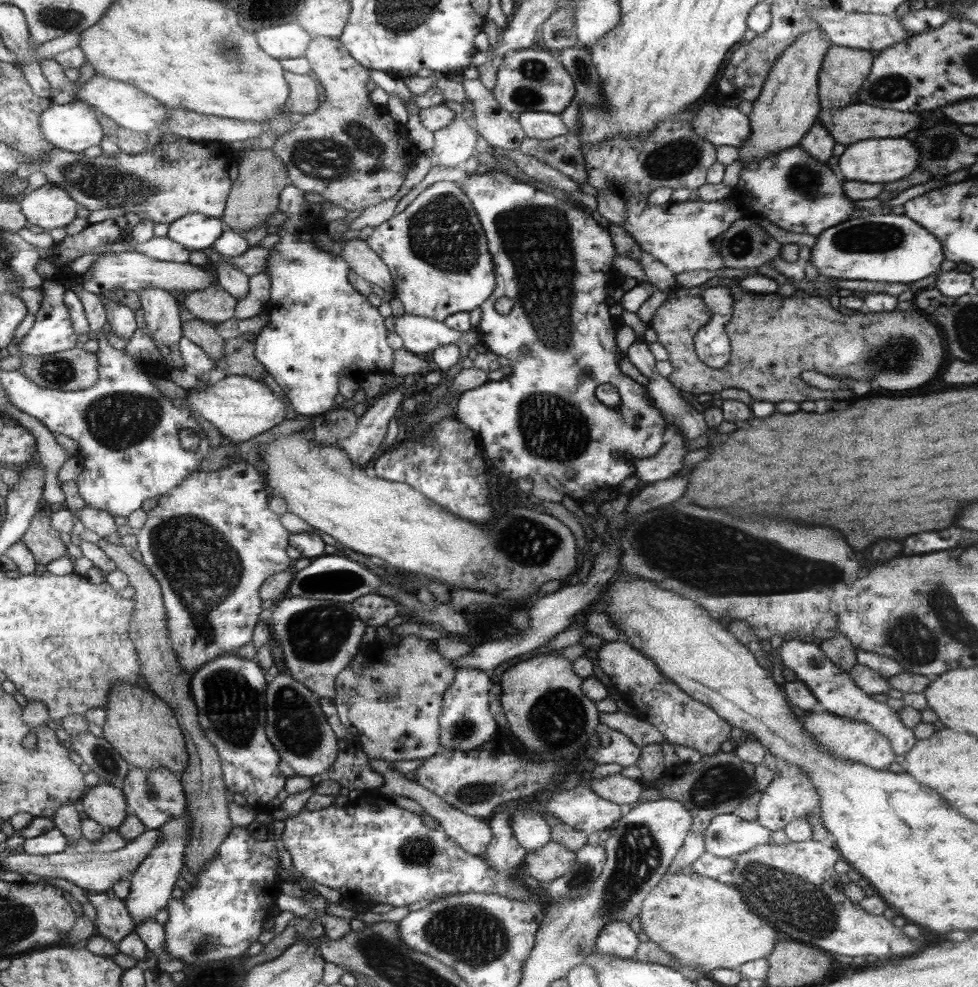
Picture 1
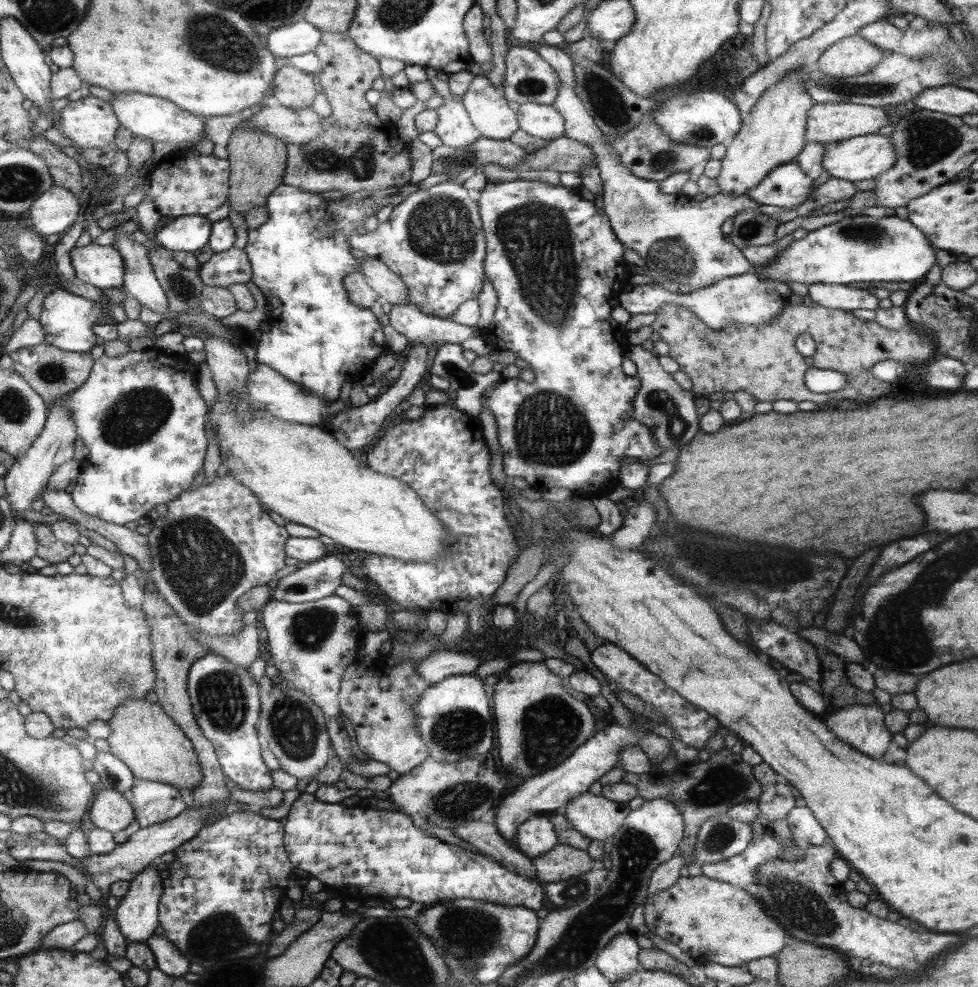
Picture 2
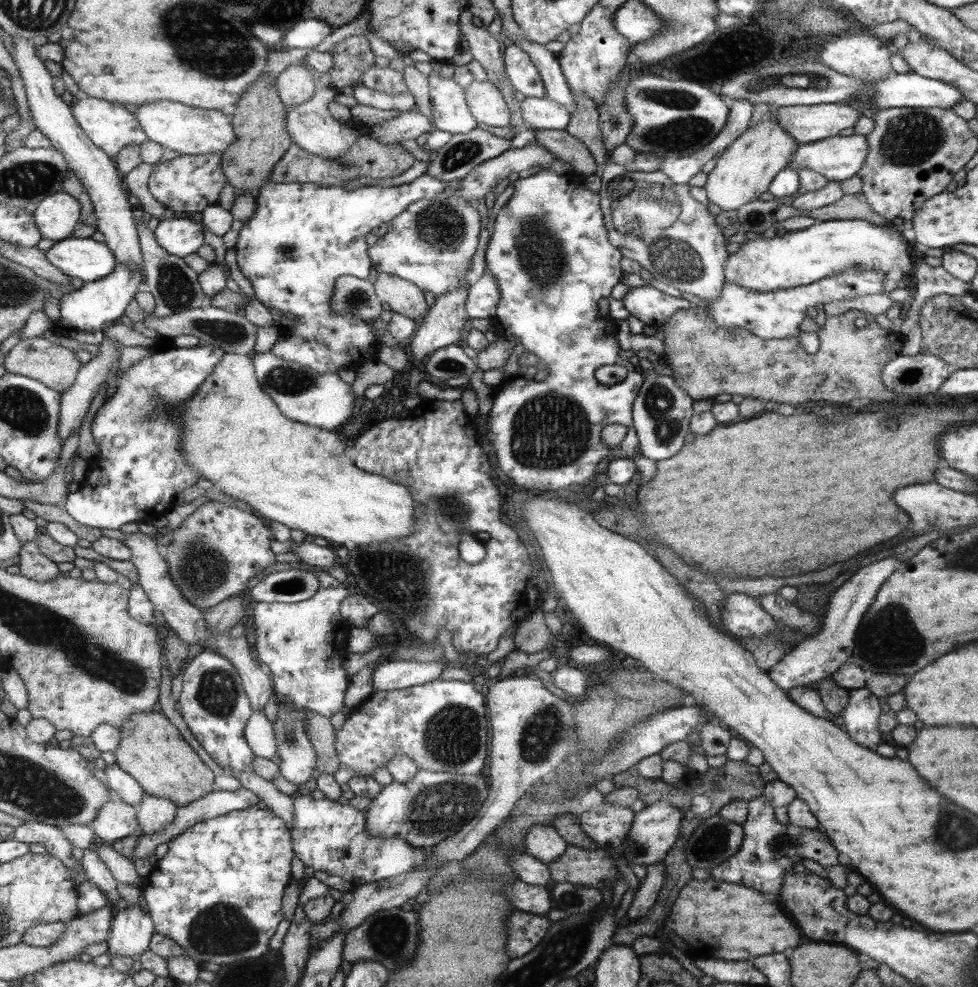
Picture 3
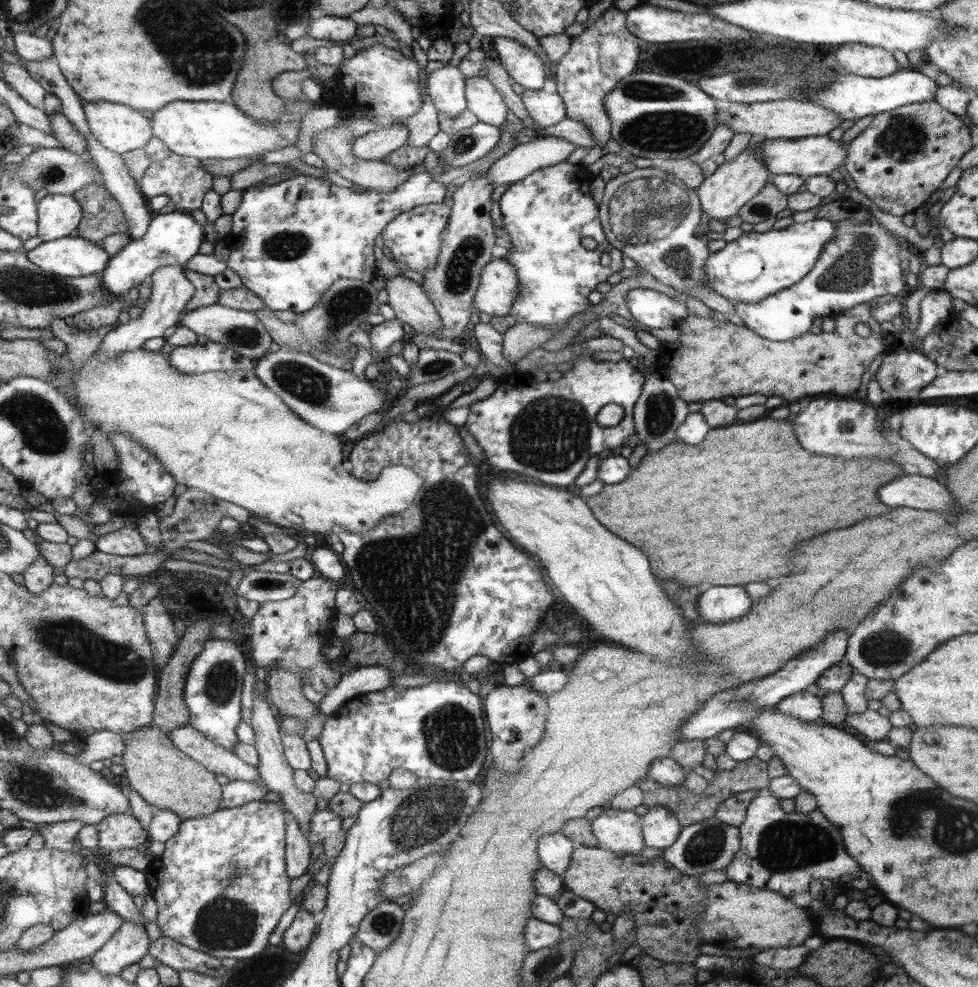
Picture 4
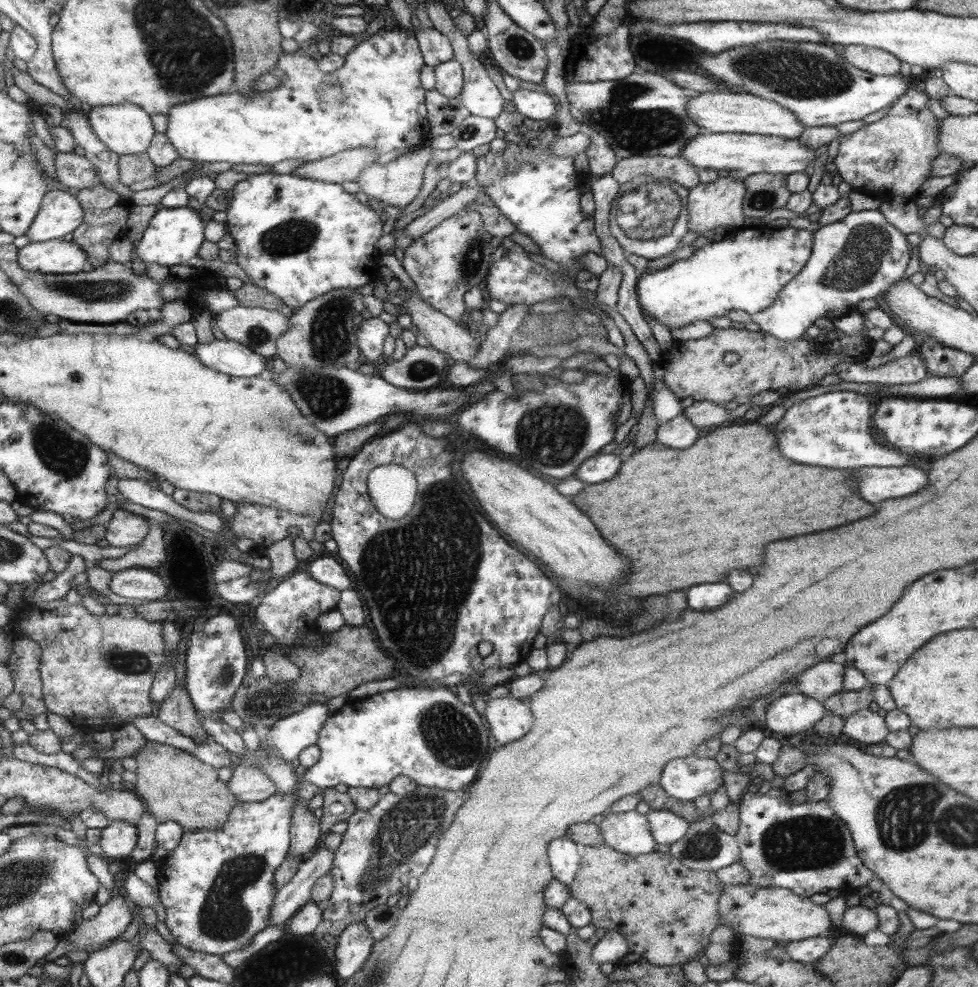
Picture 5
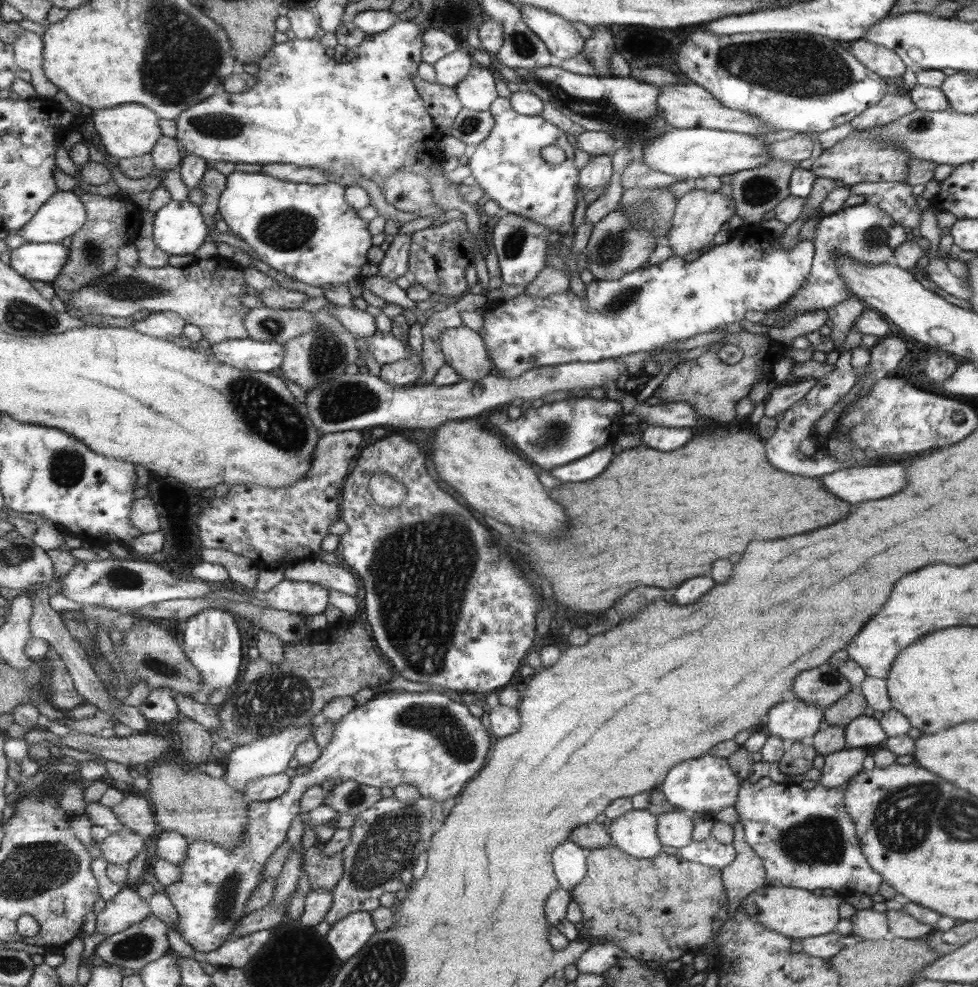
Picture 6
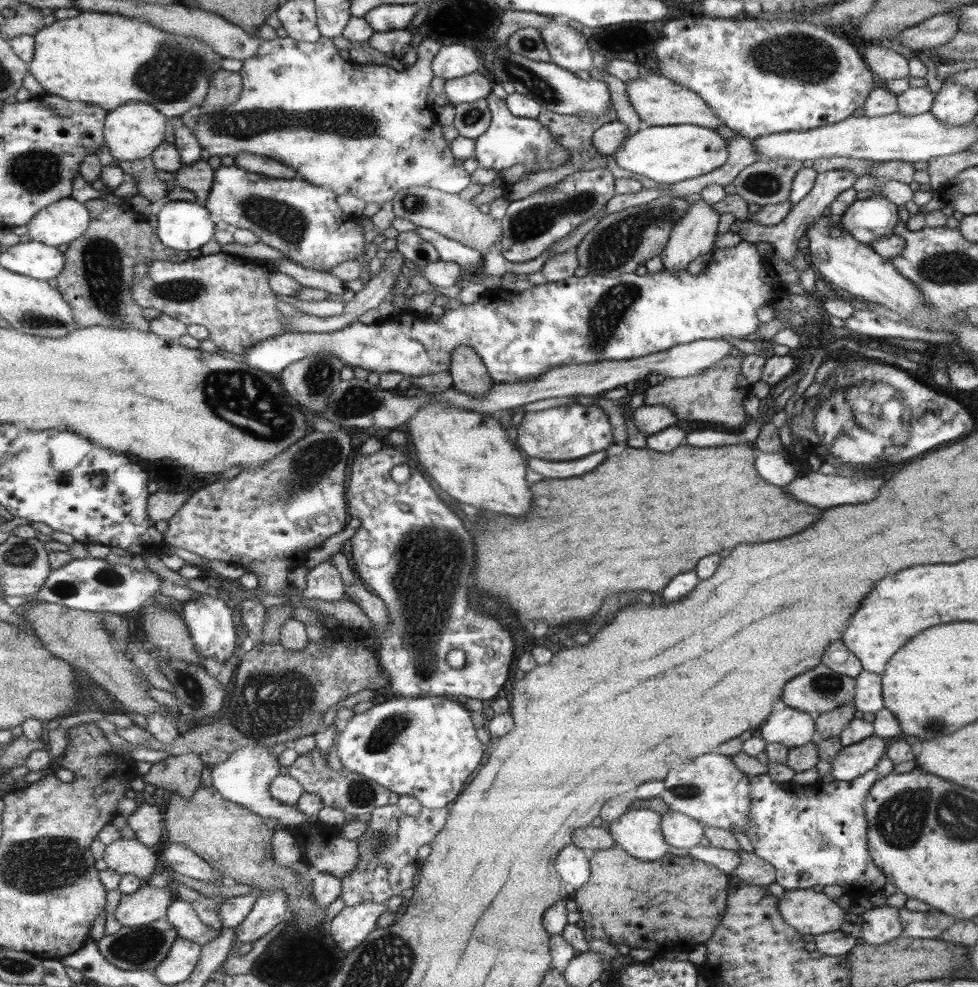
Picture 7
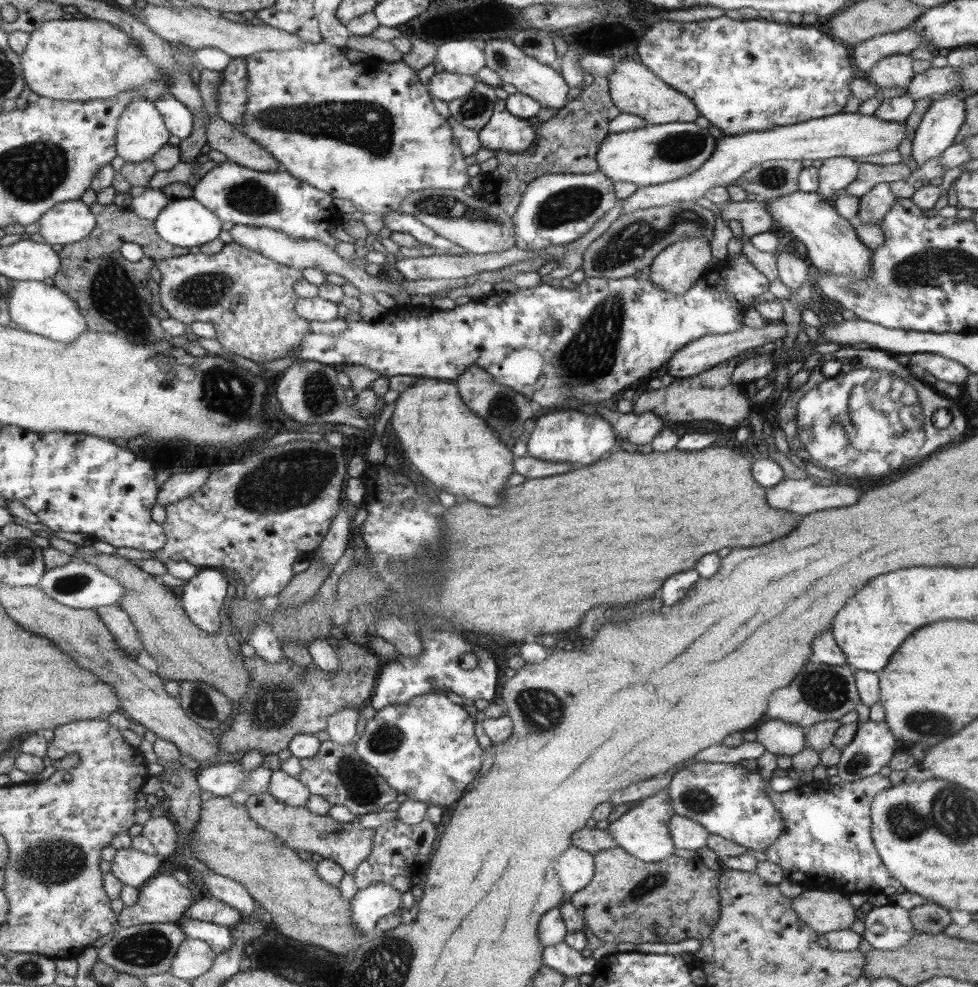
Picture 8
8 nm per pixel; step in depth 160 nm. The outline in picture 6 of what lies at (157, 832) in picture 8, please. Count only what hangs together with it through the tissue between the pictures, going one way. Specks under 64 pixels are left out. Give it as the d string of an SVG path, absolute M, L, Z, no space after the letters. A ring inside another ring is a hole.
M125 794L122 802L111 810L125 828L130 828L145 839L156 834L154 812L146 798Z

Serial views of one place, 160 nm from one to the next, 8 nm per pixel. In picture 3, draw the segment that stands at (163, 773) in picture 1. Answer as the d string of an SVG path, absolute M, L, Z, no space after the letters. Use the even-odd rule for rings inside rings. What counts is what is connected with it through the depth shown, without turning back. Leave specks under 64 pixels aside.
M147 795L137 806L141 834L152 834L172 824L178 815L174 801Z

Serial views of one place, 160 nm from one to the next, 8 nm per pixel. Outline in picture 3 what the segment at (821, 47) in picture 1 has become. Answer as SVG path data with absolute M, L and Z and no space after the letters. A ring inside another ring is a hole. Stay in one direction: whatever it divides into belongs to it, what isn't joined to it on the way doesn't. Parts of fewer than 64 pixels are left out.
M768 113L768 119L741 134L721 155L714 159L715 167L707 175L704 190L712 204L722 211L738 211L768 191L774 177L789 166L792 155L799 145L781 126L779 120Z

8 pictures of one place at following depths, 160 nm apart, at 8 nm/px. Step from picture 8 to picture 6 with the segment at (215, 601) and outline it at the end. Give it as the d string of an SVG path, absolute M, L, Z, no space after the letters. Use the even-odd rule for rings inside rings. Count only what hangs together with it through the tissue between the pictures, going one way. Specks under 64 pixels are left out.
M207 608L192 615L182 630L184 652L204 678L202 691L210 695L216 690L226 691L240 676L242 666L242 636L234 622L234 615L224 609Z

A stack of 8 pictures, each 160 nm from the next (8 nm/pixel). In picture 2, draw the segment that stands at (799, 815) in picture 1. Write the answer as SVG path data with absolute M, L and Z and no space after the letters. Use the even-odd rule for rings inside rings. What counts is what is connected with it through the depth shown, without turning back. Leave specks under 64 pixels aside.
M777 782L764 786L763 795L757 800L759 810L772 823L785 818L796 808L798 801L790 786Z

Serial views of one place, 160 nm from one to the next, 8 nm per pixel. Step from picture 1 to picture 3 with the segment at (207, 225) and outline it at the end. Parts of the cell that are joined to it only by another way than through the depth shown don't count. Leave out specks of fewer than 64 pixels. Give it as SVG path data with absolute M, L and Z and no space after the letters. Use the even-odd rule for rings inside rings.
M189 218L162 220L153 234L162 249L182 259L195 255L204 245L202 226Z

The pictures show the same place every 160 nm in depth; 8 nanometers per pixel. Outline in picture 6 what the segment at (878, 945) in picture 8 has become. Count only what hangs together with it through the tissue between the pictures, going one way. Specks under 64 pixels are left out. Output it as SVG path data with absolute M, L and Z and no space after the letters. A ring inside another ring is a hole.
M876 909L857 910L850 919L853 924L852 935L863 940L876 941L890 937L887 914Z

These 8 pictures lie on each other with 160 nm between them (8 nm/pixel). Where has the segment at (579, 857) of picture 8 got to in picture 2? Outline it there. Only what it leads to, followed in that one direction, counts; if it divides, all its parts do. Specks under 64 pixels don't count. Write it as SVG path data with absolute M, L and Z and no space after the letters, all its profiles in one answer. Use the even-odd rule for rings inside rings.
M532 815L516 830L516 844L524 854L536 857L551 851L559 843L559 835L547 817Z

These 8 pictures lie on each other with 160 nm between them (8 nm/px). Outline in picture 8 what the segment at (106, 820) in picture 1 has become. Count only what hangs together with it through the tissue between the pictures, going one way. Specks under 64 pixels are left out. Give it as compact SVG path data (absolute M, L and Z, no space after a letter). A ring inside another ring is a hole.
M122 848L116 851L110 862L111 871L123 884L139 888L152 878L152 874L156 876L162 864L160 859L154 854L140 852L139 849Z

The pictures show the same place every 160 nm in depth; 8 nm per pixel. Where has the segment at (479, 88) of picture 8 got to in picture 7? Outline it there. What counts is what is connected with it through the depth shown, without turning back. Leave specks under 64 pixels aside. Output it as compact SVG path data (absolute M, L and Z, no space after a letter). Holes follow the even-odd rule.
M487 96L472 102L463 102L454 107L453 124L460 136L476 140L487 131L491 123Z

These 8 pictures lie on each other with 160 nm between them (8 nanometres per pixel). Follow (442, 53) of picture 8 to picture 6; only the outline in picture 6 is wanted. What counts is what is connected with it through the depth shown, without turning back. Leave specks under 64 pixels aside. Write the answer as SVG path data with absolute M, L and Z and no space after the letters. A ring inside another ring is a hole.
M461 46L433 64L437 82L454 88L456 83L467 76L474 64L471 50Z

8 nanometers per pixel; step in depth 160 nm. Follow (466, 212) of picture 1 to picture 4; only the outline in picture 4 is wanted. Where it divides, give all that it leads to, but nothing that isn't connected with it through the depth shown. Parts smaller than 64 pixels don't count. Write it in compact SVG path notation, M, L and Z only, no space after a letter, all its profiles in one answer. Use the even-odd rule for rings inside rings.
M450 202L422 205L402 212L383 232L382 242L392 253L392 258L382 258L379 261L381 276L395 277L402 275L404 270L415 270L423 274L431 271L439 263L440 252L443 251L443 232L446 232L451 222Z

